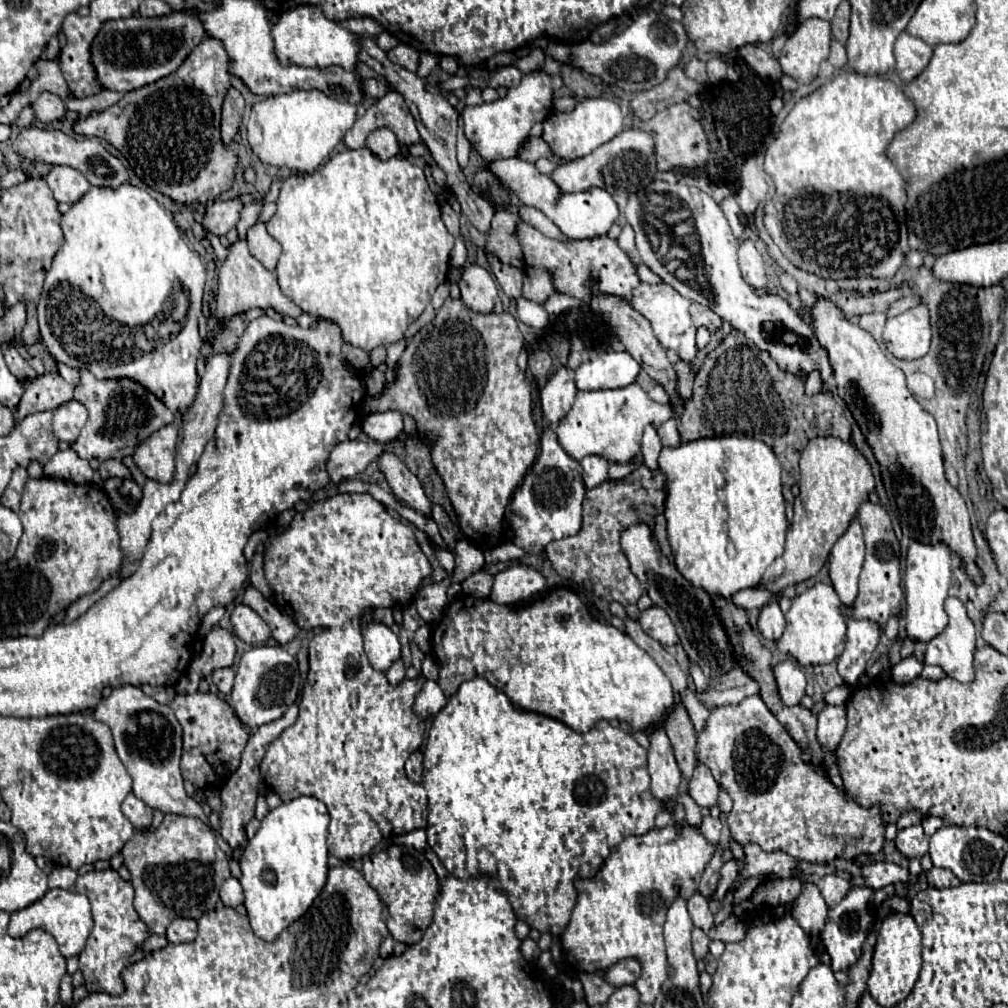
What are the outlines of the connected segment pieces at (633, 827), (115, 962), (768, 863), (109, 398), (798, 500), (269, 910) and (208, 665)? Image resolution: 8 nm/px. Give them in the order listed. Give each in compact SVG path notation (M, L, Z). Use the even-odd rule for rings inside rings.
M473 677L459 685L457 693L449 697L447 705L435 715L433 725L429 729L427 745L423 751L423 779L421 785L425 787L425 775L427 775L427 797L429 797L429 817L427 817L427 845L437 853L449 875L457 879L471 879L481 875L495 877L499 889L507 893L507 899L515 911L515 915L523 921L527 921L529 927L537 931L547 931L551 935L561 935L565 925L569 923L571 909L577 901L577 891L573 887L577 877L593 877L601 863L609 857L611 847L621 843L621 839L629 835L643 835L649 829L653 829L655 815L661 811L661 803L651 795L649 791L649 773L647 773L647 749L643 749L631 735L627 735L623 729L611 727L609 721L599 721L591 731L577 733L565 723L533 713L523 711L511 703L511 699L495 689L487 679Z
M105 869L105 871L89 871L77 877L75 881L75 891L87 895L87 899L91 901L93 907L93 921L95 927L87 939L85 949L79 953L79 971L83 973L85 979L85 987L89 993L107 993L107 995L121 995L125 991L125 983L123 983L123 969L129 967L129 957L143 945L143 941L151 935L147 925L141 921L141 917L137 915L137 911L133 909L133 885L125 879L121 879L121 875L115 869Z
M749 843L743 849L745 849L745 861L739 861L739 877L735 879L733 887L743 885L743 881L747 877L759 875L759 873L773 875L775 879L785 879L785 877L795 877L797 875L795 859L785 855L783 851L765 853L755 843Z
M79 369L79 383L73 399L83 403L89 411L89 419L81 429L79 439L73 443L73 449L83 459L123 459L133 455L139 443L151 433L173 423L173 413L165 407L165 403L133 379L97 379L91 371Z
M837 437L811 439L801 453L799 465L801 493L795 497L795 515L787 529L785 553L767 567L761 583L757 585L775 595L785 587L807 581L819 573L831 553L833 543L847 531L853 515L857 515L859 505L867 501L869 493L875 489L875 479L865 457Z
M297 797L289 803L281 803L271 809L261 821L259 831L253 839L249 839L239 865L243 875L239 878L245 891L245 907L253 927L253 933L263 941L273 941L293 919L299 919L319 895L321 887L327 879L327 825L329 813L325 803L315 797Z
M215 627L203 639L203 653L197 659L192 660L191 663L197 661L202 678L211 675L219 667L231 667L233 657L235 657L233 635L225 629L221 629L221 627Z

